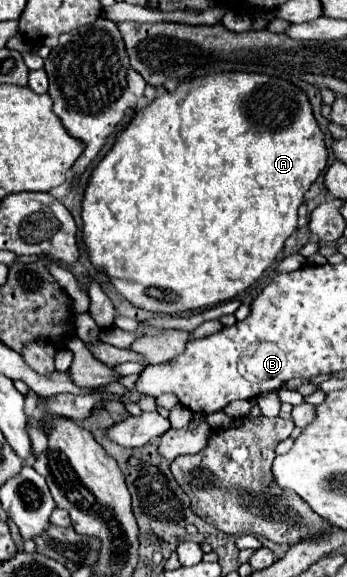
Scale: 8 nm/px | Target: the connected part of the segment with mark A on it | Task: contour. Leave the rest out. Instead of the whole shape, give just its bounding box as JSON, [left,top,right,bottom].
[82,72,328,314]

